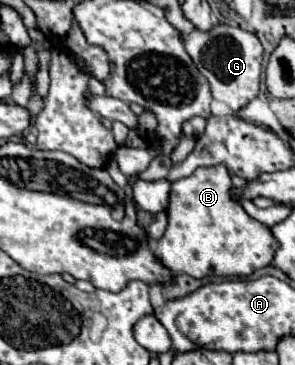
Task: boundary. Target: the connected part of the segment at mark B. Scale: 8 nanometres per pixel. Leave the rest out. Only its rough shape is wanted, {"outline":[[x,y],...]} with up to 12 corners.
{"outline":[[225,166],[171,184],[153,254],[175,274],[249,276],[279,248]]}

